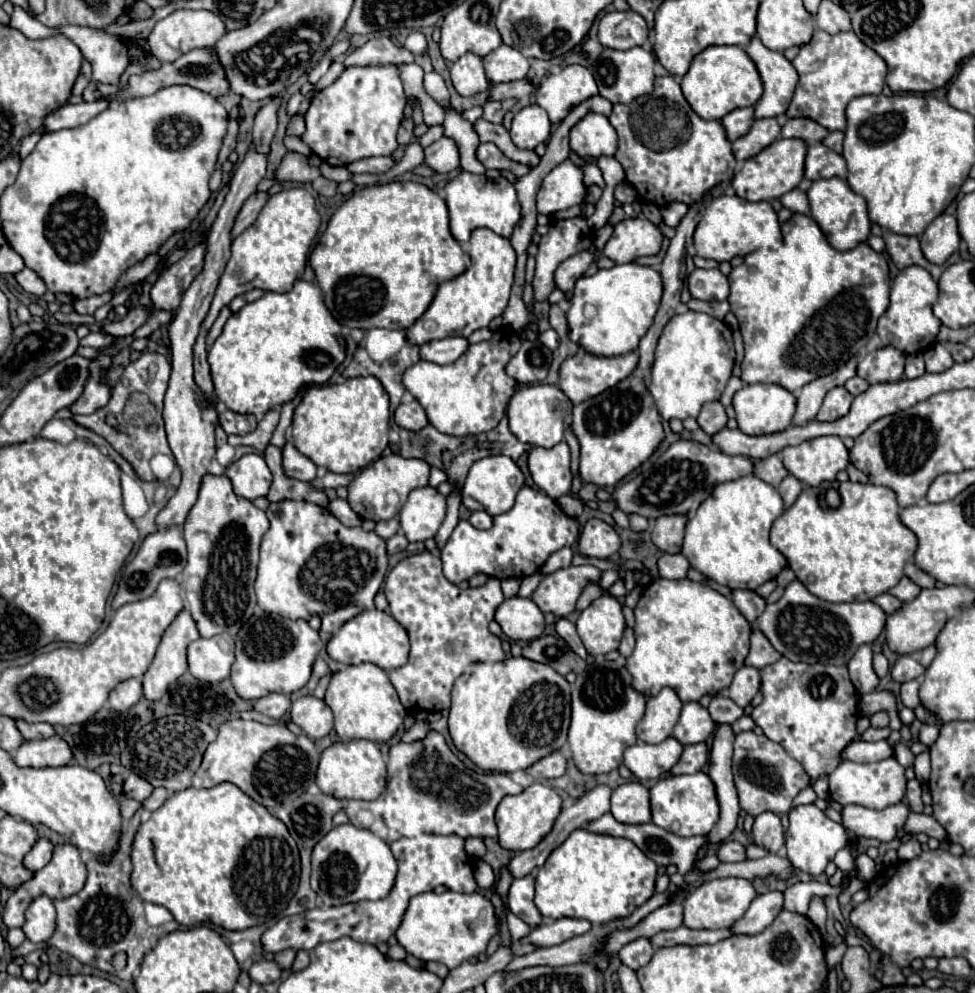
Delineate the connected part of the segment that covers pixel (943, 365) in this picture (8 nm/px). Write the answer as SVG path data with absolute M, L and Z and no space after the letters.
M933 344L929 350L923 352L925 356L925 368L927 372L945 372L953 366L953 358L949 354L949 348L945 344Z

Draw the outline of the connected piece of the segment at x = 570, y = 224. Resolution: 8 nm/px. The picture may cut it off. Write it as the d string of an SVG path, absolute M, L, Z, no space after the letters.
M583 216L559 220L549 226L549 232L541 236L541 242L537 246L539 252L535 256L537 266L535 266L533 290L537 302L547 300L547 296L555 290L553 282L555 268L569 256L589 250L591 244L593 244L593 230L589 228Z

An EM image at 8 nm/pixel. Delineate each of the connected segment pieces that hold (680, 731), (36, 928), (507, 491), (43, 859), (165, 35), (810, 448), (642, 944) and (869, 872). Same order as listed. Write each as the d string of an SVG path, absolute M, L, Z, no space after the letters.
M689 702L683 706L681 718L673 730L673 738L677 738L683 746L705 742L713 732L715 722L711 720L707 708L701 708L697 702Z
M39 896L27 908L27 920L23 924L23 932L35 944L43 944L53 936L53 924L57 924L57 914L53 900L47 896Z
M487 456L481 458L473 464L473 468L469 470L465 484L463 484L463 506L469 512L477 512L477 510L485 510L491 516L499 516L507 510L513 508L515 504L515 496L519 492L519 488L523 486L525 478L521 474L521 470L517 468L517 464L509 458L509 456Z
M39 838L37 844L33 846L33 850L25 856L25 866L33 872L41 870L45 864L49 864L51 856L53 856L53 842L49 838Z
M175 10L155 24L153 32L147 38L147 46L159 62L173 62L189 50L213 46L217 40L221 40L221 36L225 36L225 32L227 28L221 18L209 10Z
M819 436L813 440L805 440L797 446L783 448L781 454L783 454L785 468L807 486L819 486L825 480L829 480L829 482L835 480L837 472L845 470L845 466L849 464L849 452L839 436Z
M649 938L633 940L633 942L625 944L625 948L621 948L621 952L617 956L631 970L639 970L639 968L645 966L651 960L653 944L649 944Z
M865 852L857 856L855 864L857 864L857 870L859 870L859 876L861 878L873 878L875 876L875 862Z

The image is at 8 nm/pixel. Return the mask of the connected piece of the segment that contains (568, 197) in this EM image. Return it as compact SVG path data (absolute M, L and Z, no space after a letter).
M567 158L543 178L537 194L537 212L549 216L571 206L581 206L585 196L587 186L583 184L583 170Z

